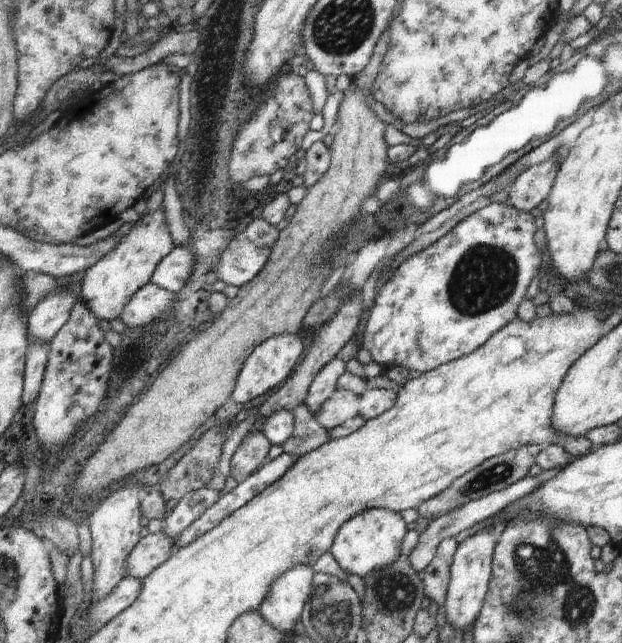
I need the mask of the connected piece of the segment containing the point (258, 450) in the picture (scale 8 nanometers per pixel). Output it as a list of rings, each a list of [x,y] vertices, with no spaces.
[[[251,430],[231,458],[231,475],[236,482],[246,480],[258,466],[266,462],[271,444],[262,431]]]

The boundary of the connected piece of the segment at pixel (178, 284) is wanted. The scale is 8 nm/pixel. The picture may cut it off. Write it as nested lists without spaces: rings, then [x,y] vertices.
[[[176,247],[156,265],[151,282],[177,294],[190,280],[194,265],[194,253],[188,248]]]

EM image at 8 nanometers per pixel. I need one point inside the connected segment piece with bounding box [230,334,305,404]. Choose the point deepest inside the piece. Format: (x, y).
(266, 368)

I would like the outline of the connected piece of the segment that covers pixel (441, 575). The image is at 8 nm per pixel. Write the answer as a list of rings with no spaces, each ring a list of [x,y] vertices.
[[[455,537],[442,540],[435,550],[432,562],[419,574],[423,582],[423,593],[438,608],[445,606],[451,564],[458,545]]]

